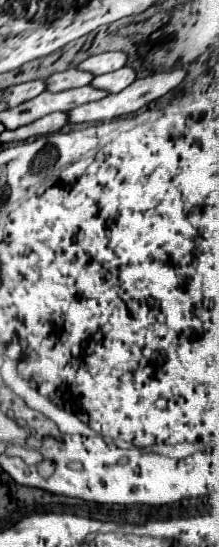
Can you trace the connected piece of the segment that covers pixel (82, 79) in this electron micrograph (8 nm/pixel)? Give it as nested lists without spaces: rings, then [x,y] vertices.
[[[71,68],[71,70],[65,70],[65,72],[51,74],[45,82],[47,82],[49,92],[63,92],[63,90],[71,90],[71,88],[77,88],[77,86],[87,86],[87,84],[91,84],[93,78],[95,78],[93,74]]]

